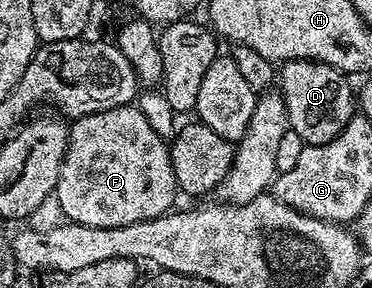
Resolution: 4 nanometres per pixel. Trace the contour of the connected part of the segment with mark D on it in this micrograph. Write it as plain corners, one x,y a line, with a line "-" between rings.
298,58
285,63
280,70
280,93
286,105
286,121
289,129
295,130
307,146
319,146
337,138
346,129
356,114
356,98
346,87
347,79
341,70
323,62

